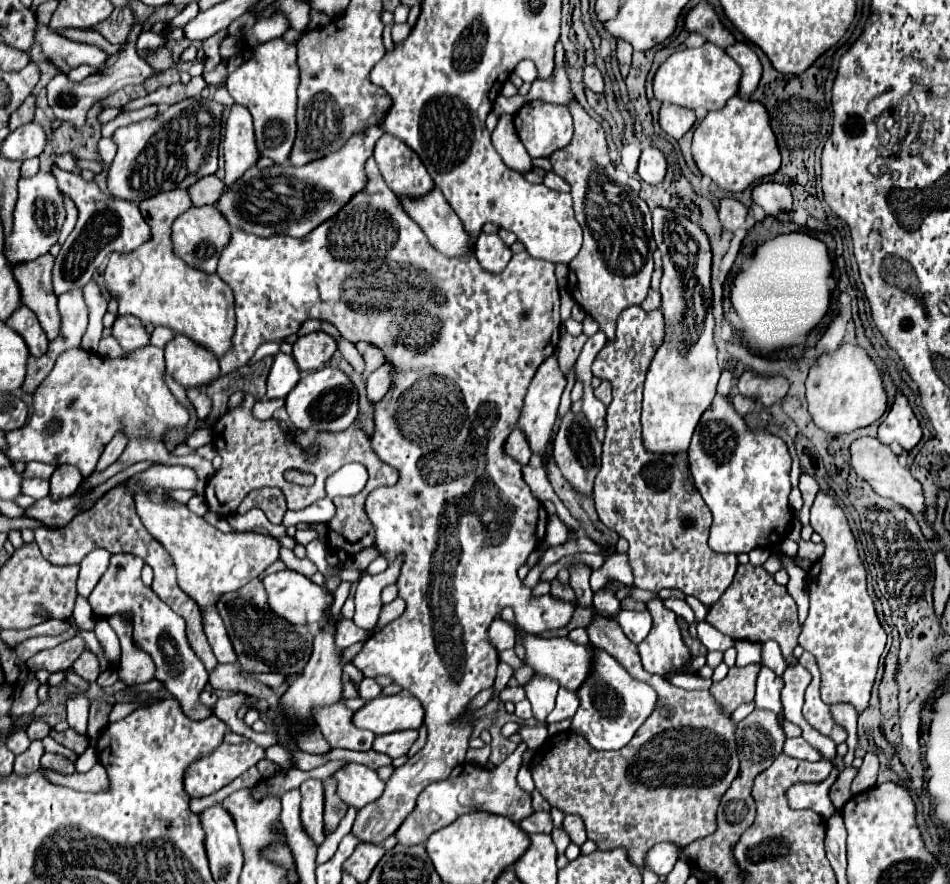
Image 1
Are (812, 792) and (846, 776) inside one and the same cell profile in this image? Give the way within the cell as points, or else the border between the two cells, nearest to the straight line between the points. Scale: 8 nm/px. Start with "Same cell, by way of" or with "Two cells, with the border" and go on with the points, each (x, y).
Two cells, with the border (838, 811), (836, 807), (834, 807), (832, 801), (830, 801), (829, 790), (832, 786), (832, 783), (836, 781), (836, 777), (838, 777), (839, 772)

